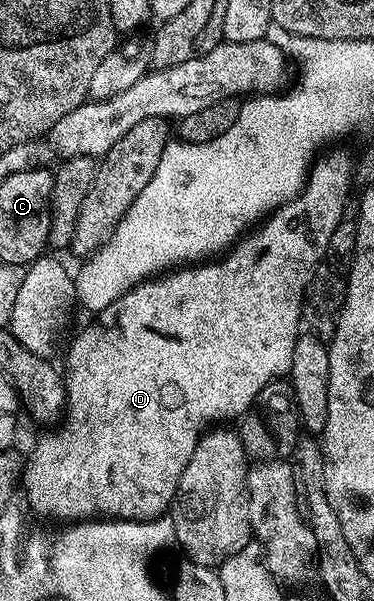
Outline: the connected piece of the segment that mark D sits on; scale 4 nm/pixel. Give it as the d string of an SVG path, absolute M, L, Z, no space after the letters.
M328 149L326 153L322 155L312 165L309 171L309 177L307 185L304 186L303 191L295 198L290 198L279 209L274 210L271 214L268 214L266 218L262 219L250 232L242 235L239 241L226 251L218 260L203 260L198 264L183 264L178 268L172 268L166 272L160 273L154 278L148 278L139 282L137 285L131 287L129 292L125 292L121 295L113 304L109 304L109 308L98 311L96 322L91 322L75 339L71 342L71 347L67 350L67 370L65 369L65 385L67 387L67 408L65 411L65 417L62 419L61 436L57 436L55 432L47 432L43 439L36 444L31 450L31 459L26 459L25 465L21 470L21 490L27 493L26 505L29 507L30 513L40 514L43 518L56 518L57 521L63 522L62 524L74 524L76 522L82 522L84 520L94 519L96 516L102 516L103 518L124 518L125 520L133 520L134 522L148 522L151 518L157 518L166 515L170 511L171 503L175 501L175 493L177 492L177 484L181 480L181 472L185 472L185 464L189 464L189 456L193 456L193 452L197 448L199 443L199 437L205 433L208 428L214 427L216 424L223 424L226 418L238 419L240 416L247 413L251 409L251 406L257 400L257 396L265 387L272 385L276 380L283 380L291 373L291 365L293 364L293 348L297 344L301 333L301 319L303 318L303 299L305 297L305 291L307 289L307 282L311 278L311 273L328 257L328 250L330 248L330 237L333 232L336 231L337 226L345 219L345 213L343 209L347 206L347 197L351 194L351 178L353 182L353 158L350 158L343 150L331 150Z

